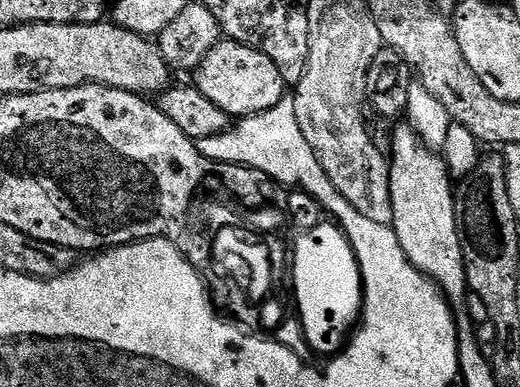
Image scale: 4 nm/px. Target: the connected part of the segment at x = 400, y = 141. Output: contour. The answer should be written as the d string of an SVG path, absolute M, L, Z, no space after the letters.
M401 125L390 135L390 199L394 205L392 230L417 269L428 276L449 300L455 301L469 294L464 268L464 254L460 244L460 230L456 228L454 183L443 158L428 147L413 127Z

